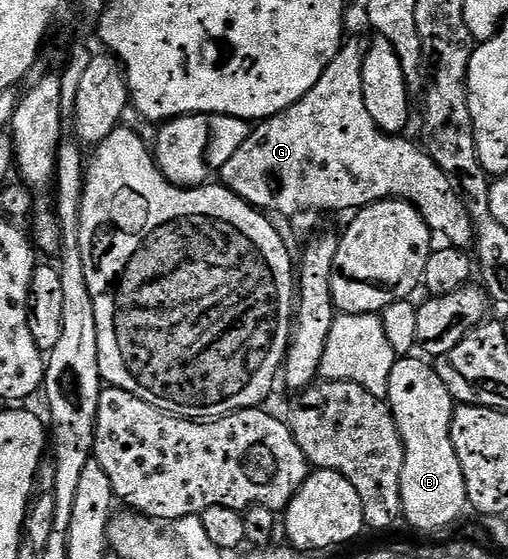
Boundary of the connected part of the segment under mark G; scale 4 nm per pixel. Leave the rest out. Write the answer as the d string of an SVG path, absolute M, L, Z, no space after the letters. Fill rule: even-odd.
M343 42L342 48L332 57L328 69L312 85L312 89L300 101L296 101L278 115L263 119L251 130L250 135L228 157L220 172L221 186L236 193L246 203L251 203L263 213L277 213L295 217L301 211L350 211L385 199L403 199L424 217L435 236L443 235L452 247L469 248L474 243L474 222L468 217L458 190L444 177L440 165L417 142L402 135L385 135L372 121L364 105L362 70L367 48L358 43Z

